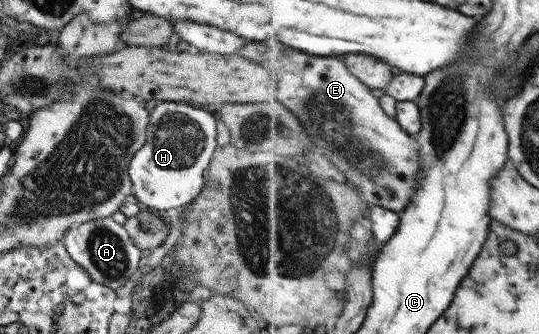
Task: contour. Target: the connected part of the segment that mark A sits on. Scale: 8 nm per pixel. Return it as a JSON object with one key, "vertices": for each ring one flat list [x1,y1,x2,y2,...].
{"vertices":[[100,217,68,229,62,241,71,259,90,275,90,279,116,290,131,281,142,258,141,250,129,237,124,225,111,217]]}

